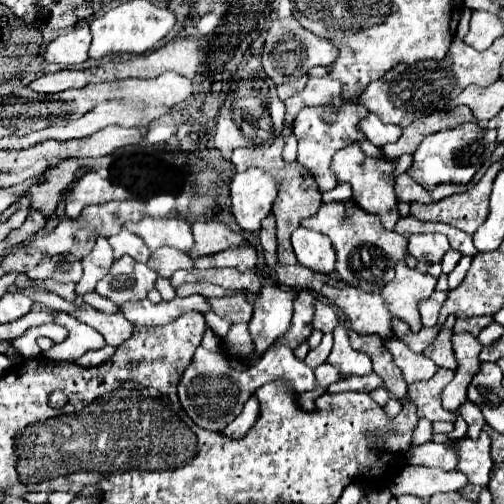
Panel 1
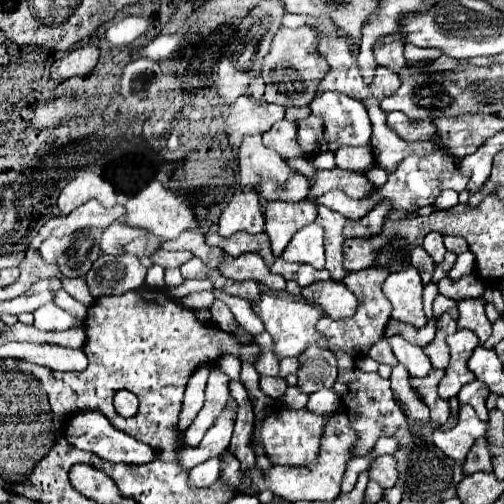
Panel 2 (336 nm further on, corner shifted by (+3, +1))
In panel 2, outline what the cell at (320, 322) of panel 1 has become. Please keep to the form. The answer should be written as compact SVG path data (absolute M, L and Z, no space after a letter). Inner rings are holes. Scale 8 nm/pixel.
M310 345L300 357L298 369L298 385L304 393L314 393L316 389L334 385L338 377L334 353L328 349L320 349L318 345Z

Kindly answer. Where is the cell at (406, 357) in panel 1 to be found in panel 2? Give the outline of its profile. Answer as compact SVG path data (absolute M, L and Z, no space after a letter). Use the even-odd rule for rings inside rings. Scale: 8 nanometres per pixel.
M388 337L388 343L398 359L398 363L402 363L412 377L426 377L432 369L430 359L422 353L422 347L412 345L408 341L404 341L402 337Z

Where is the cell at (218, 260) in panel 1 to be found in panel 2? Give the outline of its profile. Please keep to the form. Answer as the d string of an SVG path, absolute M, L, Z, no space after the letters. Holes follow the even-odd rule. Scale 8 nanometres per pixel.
M244 253L240 257L230 257L230 255L224 255L222 257L222 263L220 263L220 273L224 277L230 277L234 281L246 281L246 279L252 279L252 281L258 281L258 283L264 283L268 289L272 291L282 291L286 289L286 279L282 275L274 275L264 259L256 253Z

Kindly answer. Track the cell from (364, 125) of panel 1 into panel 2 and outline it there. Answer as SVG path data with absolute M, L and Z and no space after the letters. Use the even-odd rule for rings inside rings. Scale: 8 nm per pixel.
M400 111L388 113L386 121L388 127L396 131L404 141L432 141L432 133L436 133L436 129L432 129L432 119L412 121Z

